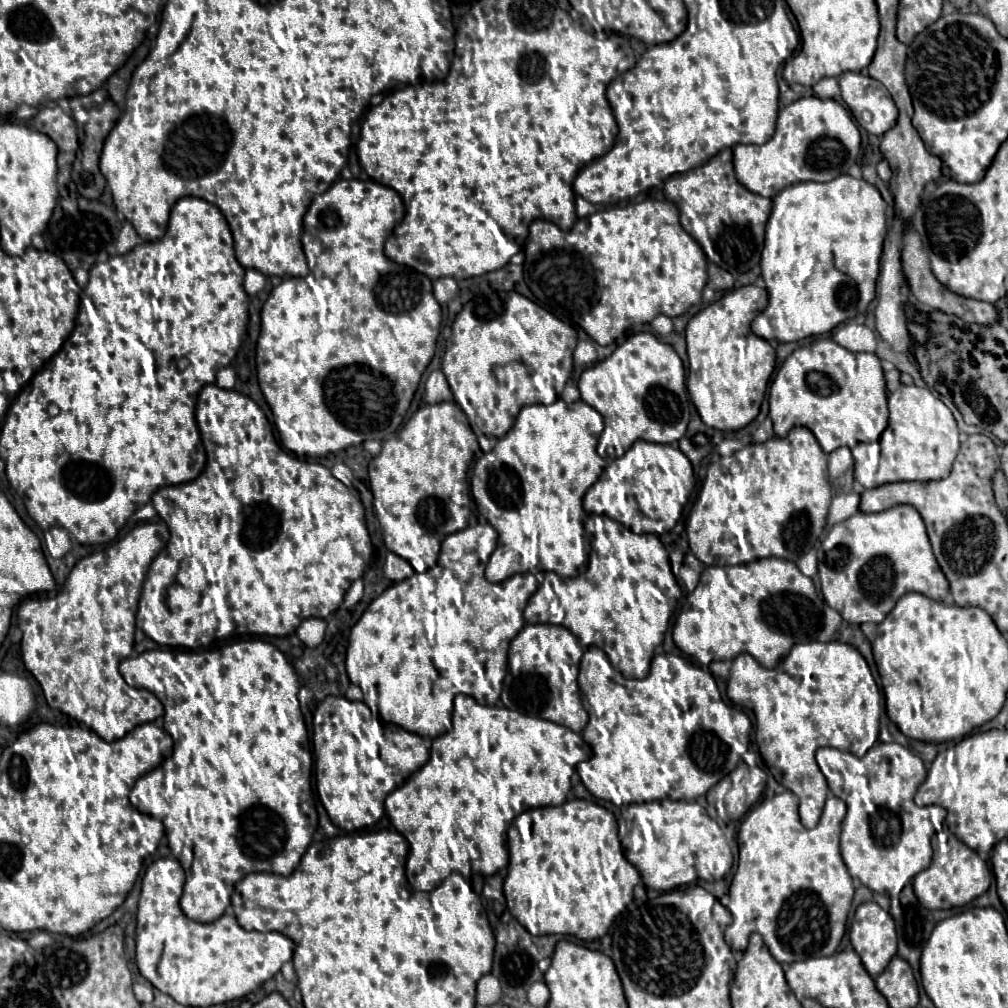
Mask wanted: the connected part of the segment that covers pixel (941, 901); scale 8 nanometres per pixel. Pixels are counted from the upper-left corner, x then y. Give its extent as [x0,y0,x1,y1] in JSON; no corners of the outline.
[913,830,993,910]

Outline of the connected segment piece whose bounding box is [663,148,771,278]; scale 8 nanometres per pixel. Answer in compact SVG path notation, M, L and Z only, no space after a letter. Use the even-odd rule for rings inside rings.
M725 148L717 156L713 156L707 164L693 168L685 174L671 176L665 182L663 192L665 192L665 198L679 208L681 226L685 228L685 232L689 232L701 244L705 256L737 278L739 274L749 272L759 266L759 254L763 250L763 230L765 230L765 222L771 212L771 200L763 198L759 194L753 194L745 186L741 186L735 178L731 160L733 160L733 152L731 152L731 148Z

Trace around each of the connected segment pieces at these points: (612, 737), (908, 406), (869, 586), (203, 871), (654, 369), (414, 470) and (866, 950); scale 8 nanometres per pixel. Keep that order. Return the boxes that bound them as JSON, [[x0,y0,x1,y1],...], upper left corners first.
[[577,648,752,807],[865,370,959,488],[819,504,949,624],[119,638,319,922],[579,332,689,458],[369,402,482,572],[849,902,897,976]]

